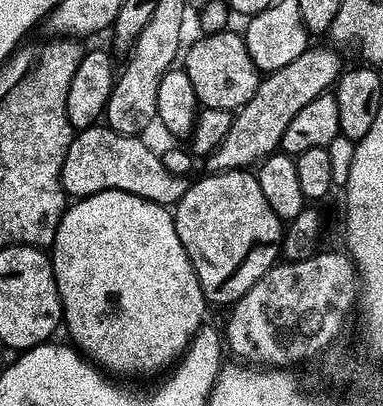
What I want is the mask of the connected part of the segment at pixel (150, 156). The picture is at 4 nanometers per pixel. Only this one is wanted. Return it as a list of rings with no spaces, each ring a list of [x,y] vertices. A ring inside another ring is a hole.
[[[101,124],[80,131],[68,148],[61,171],[66,195],[78,200],[117,191],[131,193],[161,207],[174,207],[186,196],[190,181],[169,172],[164,166],[162,155],[151,150],[143,140],[136,136],[121,135]]]

